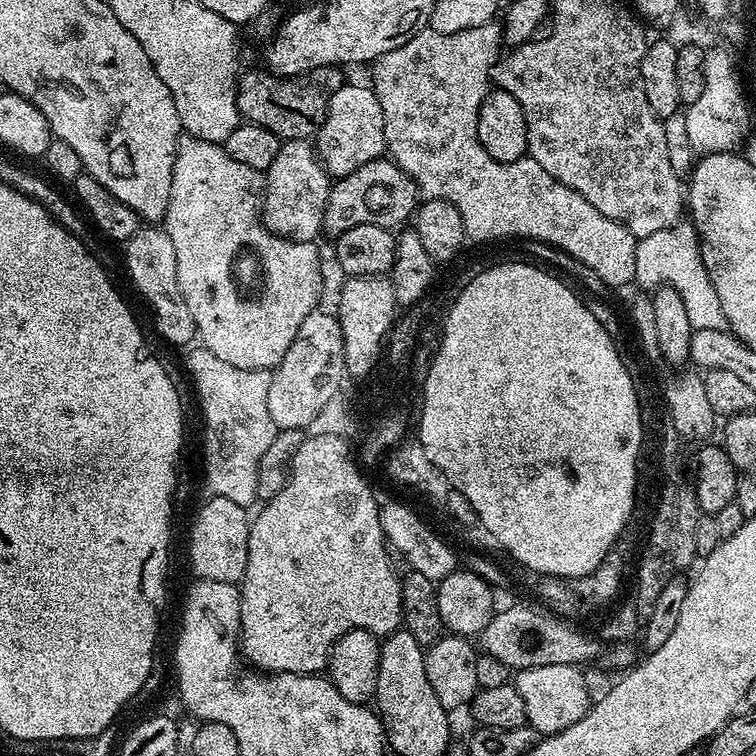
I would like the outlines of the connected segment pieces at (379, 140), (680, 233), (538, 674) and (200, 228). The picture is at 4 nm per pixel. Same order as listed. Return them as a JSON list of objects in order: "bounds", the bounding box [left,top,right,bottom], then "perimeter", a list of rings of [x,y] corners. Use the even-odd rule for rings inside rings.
[{"bounds":[314,82,385,178],"perimeter":[[[345,82],[333,94],[328,103],[326,122],[322,122],[314,137],[314,147],[332,178],[354,174],[358,166],[366,166],[366,162],[374,162],[385,155],[382,106],[378,106],[378,98],[371,87]]]},{"bounds":[635,222,725,330],"perimeter":[[[677,222],[671,228],[658,230],[658,234],[641,236],[637,239],[635,283],[664,285],[678,290],[678,298],[682,298],[682,303],[686,306],[686,314],[690,318],[693,329],[714,330],[725,327],[718,294],[702,262],[700,238],[696,234],[695,224],[691,222]]]},{"bounds":[514,664,590,736],"perimeter":[[[575,664],[521,668],[515,673],[514,683],[526,705],[527,723],[544,736],[564,732],[566,726],[574,726],[574,722],[578,722],[588,713],[590,703],[586,694],[586,683],[583,681],[583,671]]]},{"bounds":[162,135,324,370],"perimeter":[[[181,135],[176,147],[174,158],[174,178],[170,182],[170,202],[164,211],[162,227],[167,232],[170,242],[174,242],[176,251],[176,285],[186,302],[190,306],[190,314],[196,323],[196,335],[199,343],[210,350],[210,354],[218,354],[218,358],[225,359],[232,366],[238,366],[240,370],[275,370],[286,358],[286,350],[290,350],[290,342],[298,334],[298,326],[302,326],[306,314],[317,311],[320,300],[320,287],[324,284],[324,276],[320,273],[320,256],[316,253],[315,243],[303,244],[297,240],[289,240],[287,236],[275,236],[262,219],[262,196],[265,177],[258,170],[246,166],[246,162],[238,162],[230,158],[223,144],[206,142],[202,138]],[[250,264],[254,269],[246,276],[242,267]]]}]

